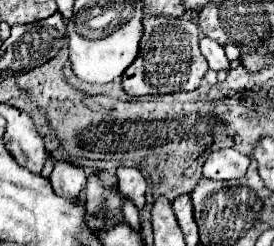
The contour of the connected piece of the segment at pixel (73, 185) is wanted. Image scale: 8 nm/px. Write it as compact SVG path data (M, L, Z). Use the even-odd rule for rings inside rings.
M57 162L49 180L53 184L55 194L63 198L79 200L79 194L85 188L87 176L85 176L85 170L79 166L73 166L69 162Z

